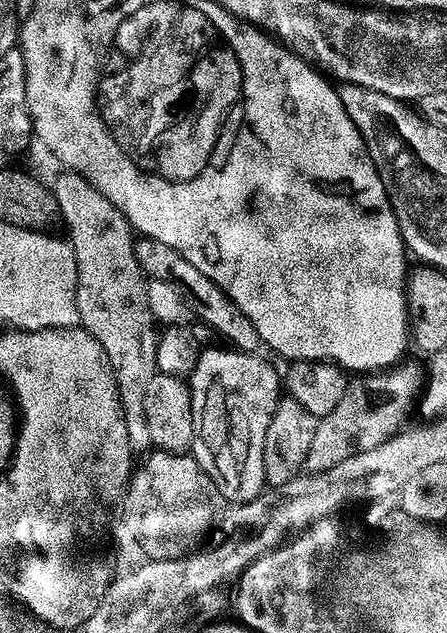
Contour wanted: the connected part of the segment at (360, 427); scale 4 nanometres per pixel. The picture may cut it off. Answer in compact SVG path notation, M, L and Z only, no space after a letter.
M403 362L376 373L350 378L339 405L317 420L315 437L311 440L311 453L307 453L304 465L306 472L329 471L339 465L339 461L347 461L347 457L355 453L375 449L375 445L383 445L383 441L402 430L406 422L404 419L412 407L414 410L423 391L423 367L421 371L419 364Z

